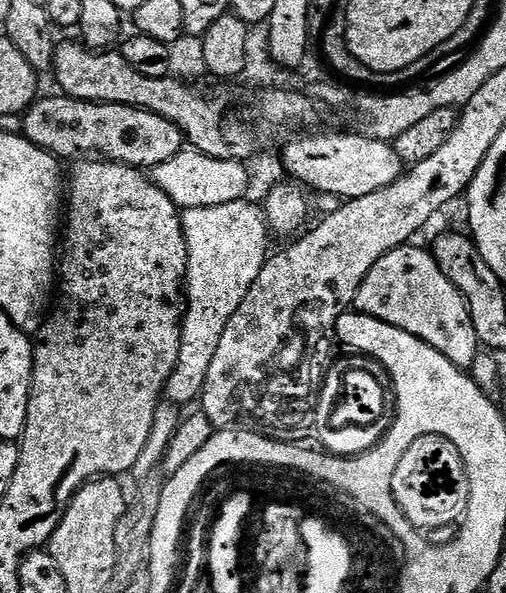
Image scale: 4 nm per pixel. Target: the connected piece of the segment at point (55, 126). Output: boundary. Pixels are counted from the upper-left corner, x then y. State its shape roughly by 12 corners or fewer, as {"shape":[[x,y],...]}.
{"shape":[[63,94],[23,113],[57,158],[153,170],[186,148],[174,122]]}

